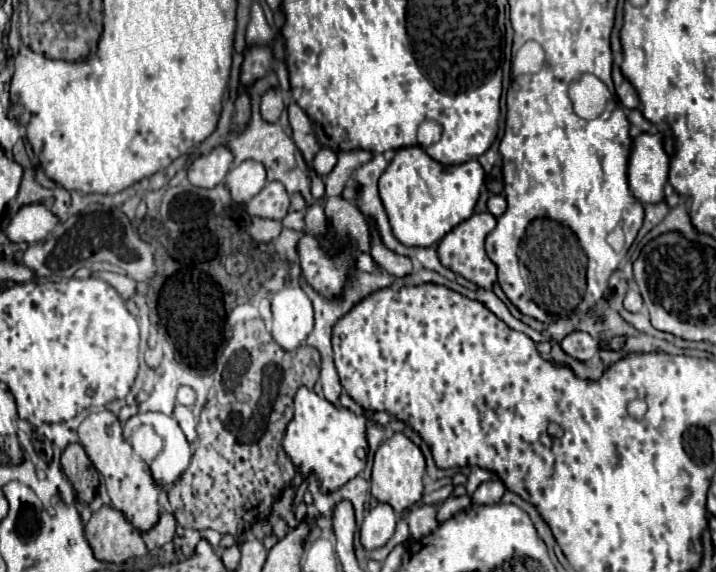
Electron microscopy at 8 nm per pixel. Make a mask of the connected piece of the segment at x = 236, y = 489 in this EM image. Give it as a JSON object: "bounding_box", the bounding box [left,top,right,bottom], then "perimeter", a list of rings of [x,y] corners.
{"bounding_box":[168,318,320,536],"perimeter":[[[254,318],[254,320],[246,320],[246,322],[238,322],[234,328],[232,328],[232,336],[230,340],[226,342],[222,354],[218,356],[216,360],[216,368],[214,368],[214,384],[208,392],[208,400],[202,408],[202,414],[200,414],[200,420],[198,420],[198,426],[196,426],[196,432],[198,432],[198,438],[194,442],[194,456],[192,456],[192,462],[190,462],[190,468],[182,474],[180,482],[172,484],[168,488],[168,502],[172,506],[172,512],[178,520],[178,524],[182,528],[194,528],[194,530],[204,530],[204,528],[212,528],[212,530],[218,530],[220,534],[232,534],[232,536],[238,536],[242,530],[246,530],[248,526],[264,520],[270,516],[270,510],[272,510],[272,502],[282,494],[284,488],[288,488],[292,484],[292,478],[296,474],[296,468],[292,464],[292,460],[288,458],[288,454],[284,452],[282,448],[282,438],[284,438],[284,430],[288,426],[288,422],[292,420],[292,414],[294,414],[294,394],[296,390],[302,386],[302,374],[304,374],[304,386],[306,388],[314,388],[316,380],[318,380],[318,372],[320,372],[320,352],[312,346],[300,346],[292,352],[280,348],[276,344],[276,340],[272,338],[272,334],[266,330],[264,326],[264,320],[262,318]]]}

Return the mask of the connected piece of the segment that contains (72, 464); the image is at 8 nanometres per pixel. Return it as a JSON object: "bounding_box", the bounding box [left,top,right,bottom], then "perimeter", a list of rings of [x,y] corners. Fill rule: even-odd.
{"bounding_box":[62,442,98,504],"perimeter":[[[74,442],[68,444],[62,452],[62,470],[66,478],[72,482],[78,498],[86,504],[90,504],[96,498],[96,488],[98,488],[98,472],[94,464],[90,462],[86,450],[82,444]]]}

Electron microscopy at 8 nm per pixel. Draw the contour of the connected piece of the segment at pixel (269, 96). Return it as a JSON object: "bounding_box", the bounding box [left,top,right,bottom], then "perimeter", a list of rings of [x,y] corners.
{"bounding_box":[260,88,284,122],"perimeter":[[[272,88],[268,90],[264,96],[262,96],[262,104],[260,104],[260,112],[262,112],[262,118],[268,120],[268,122],[276,122],[280,118],[284,110],[284,102],[282,102],[282,92],[278,88]]]}

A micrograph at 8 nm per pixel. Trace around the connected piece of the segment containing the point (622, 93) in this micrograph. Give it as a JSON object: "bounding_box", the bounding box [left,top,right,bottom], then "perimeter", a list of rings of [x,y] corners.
{"bounding_box":[612,66,640,110],"perimeter":[[[614,66],[614,70],[612,70],[612,80],[614,80],[614,86],[616,86],[616,96],[622,102],[622,106],[626,106],[630,110],[638,108],[638,104],[640,104],[638,94],[636,94],[634,86],[624,78],[624,74],[620,72],[618,66]]]}

